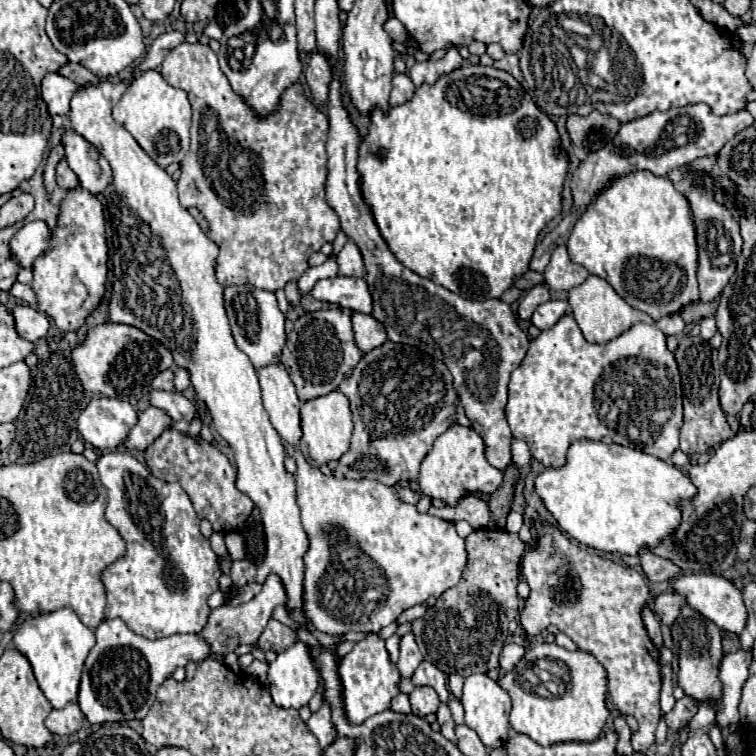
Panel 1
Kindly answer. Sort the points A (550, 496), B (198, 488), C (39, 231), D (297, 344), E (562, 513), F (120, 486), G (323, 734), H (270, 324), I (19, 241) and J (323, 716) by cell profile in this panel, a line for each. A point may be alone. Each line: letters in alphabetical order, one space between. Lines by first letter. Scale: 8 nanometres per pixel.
A E
B
C I
D
F
G J
H

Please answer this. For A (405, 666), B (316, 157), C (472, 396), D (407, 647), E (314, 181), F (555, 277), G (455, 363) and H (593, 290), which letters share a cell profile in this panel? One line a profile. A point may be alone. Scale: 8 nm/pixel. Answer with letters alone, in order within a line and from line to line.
A D
B E
C G
F
H

